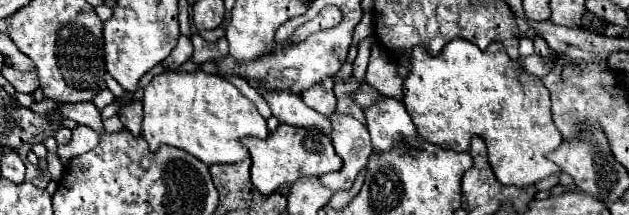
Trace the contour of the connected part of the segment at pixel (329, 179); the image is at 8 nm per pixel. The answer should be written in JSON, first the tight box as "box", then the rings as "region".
{"box":[320,112,372,192],"region":[[[336,112],[336,116],[332,116],[330,120],[332,124],[336,124],[336,136],[332,136],[332,144],[336,154],[344,160],[344,166],[334,174],[320,176],[320,184],[324,188],[330,188],[332,192],[350,190],[356,174],[368,164],[368,156],[372,154],[370,134],[366,126],[352,116]]]}

